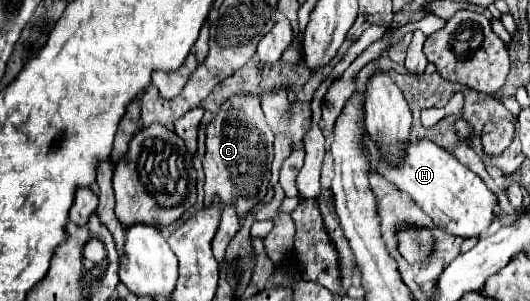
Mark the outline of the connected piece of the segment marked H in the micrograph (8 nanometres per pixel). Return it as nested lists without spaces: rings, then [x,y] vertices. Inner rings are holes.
[[[427,139],[409,143],[407,157],[401,167],[393,167],[377,159],[377,171],[385,175],[389,183],[395,183],[401,191],[409,193],[441,231],[465,239],[477,239],[493,223],[497,207],[495,193],[487,189],[479,175],[475,175],[471,169],[461,165],[451,153]]]

